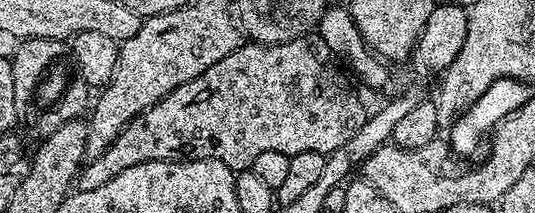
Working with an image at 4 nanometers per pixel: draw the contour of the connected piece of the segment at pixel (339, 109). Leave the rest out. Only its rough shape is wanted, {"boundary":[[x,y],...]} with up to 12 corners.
{"boundary":[[318,33],[244,42],[78,190],[162,159],[328,156],[369,114]]}

